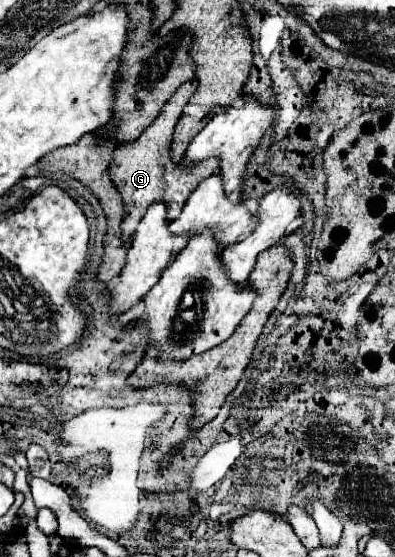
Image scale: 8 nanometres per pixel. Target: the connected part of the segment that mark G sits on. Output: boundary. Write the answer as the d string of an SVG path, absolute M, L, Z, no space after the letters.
M196 79L180 85L178 91L174 93L174 97L162 107L160 115L152 121L152 125L148 129L144 129L144 133L136 141L120 143L112 155L110 175L124 199L124 211L126 211L124 223L122 223L122 239L128 239L136 231L136 225L140 223L142 215L146 213L148 205L154 201L164 201L168 205L168 219L176 219L182 213L182 207L188 201L188 197L192 195L192 191L198 187L198 183L202 179L210 177L212 173L216 173L216 165L220 165L216 161L216 157L212 157L208 161L200 161L200 165L172 163L172 153L170 153L172 133L174 133L176 121L178 121L184 105L188 103L188 99L192 97L194 91L196 91Z

